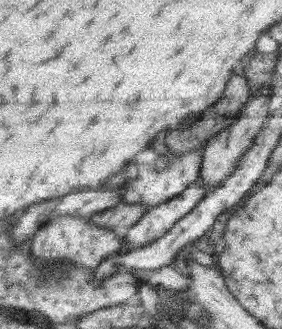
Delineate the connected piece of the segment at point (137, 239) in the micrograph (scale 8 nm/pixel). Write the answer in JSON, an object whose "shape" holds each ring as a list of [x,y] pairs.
{"shape":[[[197,178],[196,182],[180,193],[180,196],[149,208],[136,224],[127,228],[125,236],[122,237],[127,243],[128,249],[144,247],[164,235],[178,219],[196,207],[204,195],[206,195],[206,190],[202,188],[202,184]]]}

